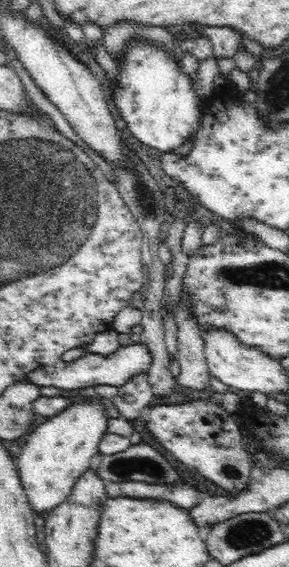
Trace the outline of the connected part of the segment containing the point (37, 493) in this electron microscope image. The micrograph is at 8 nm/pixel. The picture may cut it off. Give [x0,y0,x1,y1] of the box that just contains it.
[16,403,111,514]

